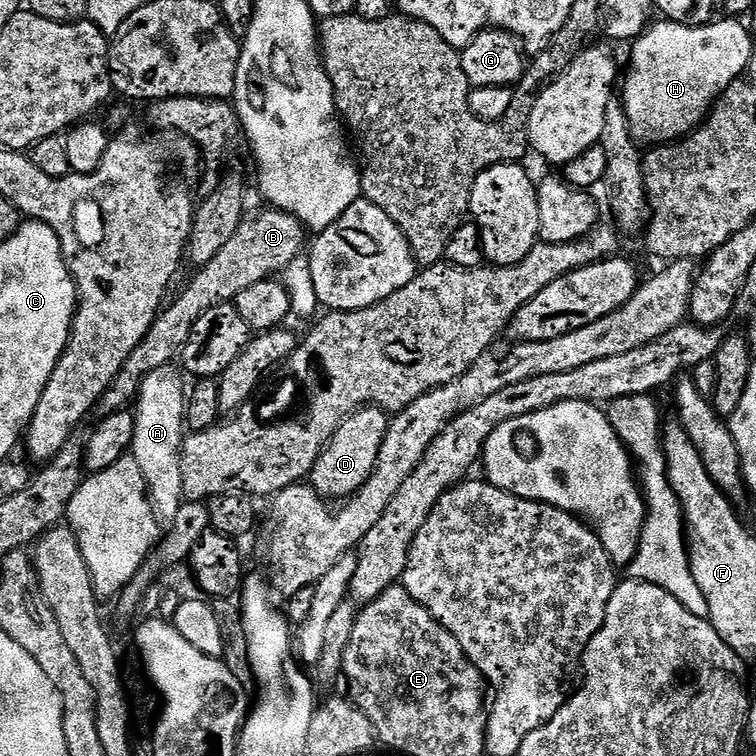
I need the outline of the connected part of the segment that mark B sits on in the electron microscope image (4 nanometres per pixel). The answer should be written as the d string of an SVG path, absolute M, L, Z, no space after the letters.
M264 211L245 215L238 230L234 230L233 236L230 237L230 242L226 242L226 246L222 246L222 250L218 250L218 254L210 258L210 262L203 264L197 271L200 273L185 286L184 293L161 311L150 330L146 330L146 338L142 338L142 342L134 346L134 351L131 352L130 358L126 358L122 370L118 370L118 378L114 378L106 394L102 394L94 409L97 417L103 418L125 411L140 393L146 374L169 367L179 357L180 351L186 346L186 338L190 338L190 330L194 330L194 322L198 322L198 318L206 314L206 310L233 303L238 294L254 286L254 282L279 277L290 266L290 262L301 259L306 248L304 225L288 212Z

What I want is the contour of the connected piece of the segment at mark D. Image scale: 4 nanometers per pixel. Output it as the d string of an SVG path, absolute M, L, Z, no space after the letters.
M375 406L362 407L347 416L338 426L334 438L330 438L322 450L318 462L314 462L310 477L312 489L329 502L340 502L356 495L374 470L389 423L389 413Z

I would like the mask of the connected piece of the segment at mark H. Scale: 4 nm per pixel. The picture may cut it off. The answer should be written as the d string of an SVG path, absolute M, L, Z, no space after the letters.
M661 19L653 23L631 45L632 69L629 70L625 80L623 77L622 99L632 137L641 145L671 144L695 132L704 123L705 116L711 112L712 105L720 99L720 95L746 70L754 54L752 36L740 25L739 19L723 19L699 26L674 24L670 20Z

